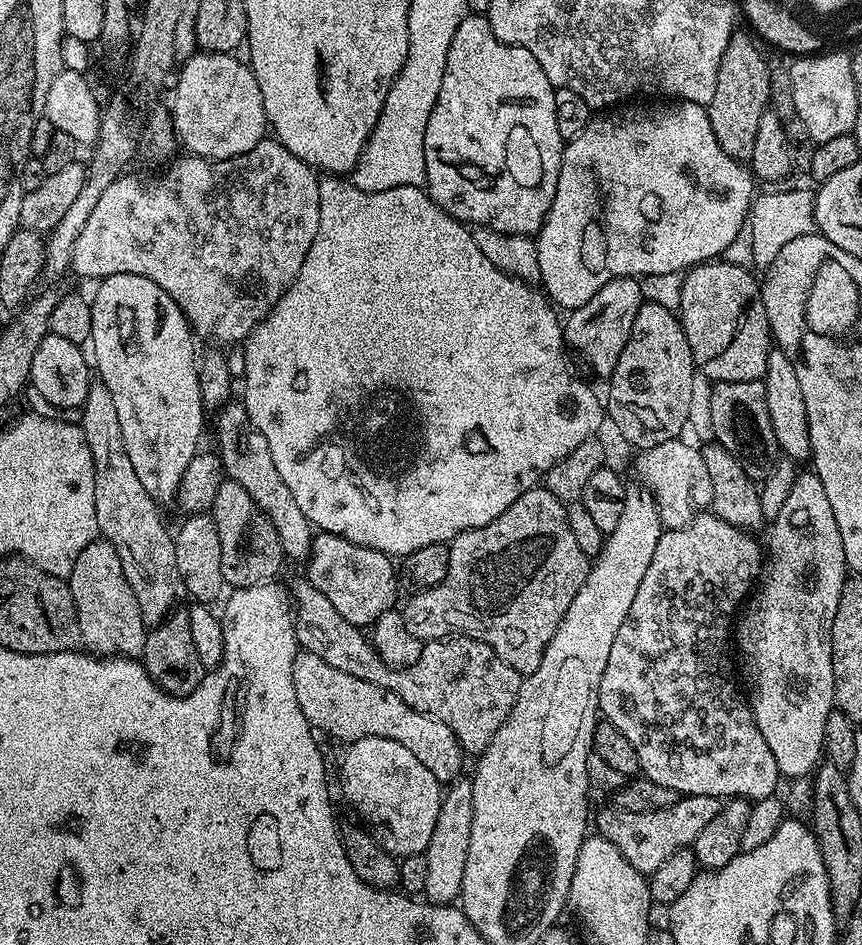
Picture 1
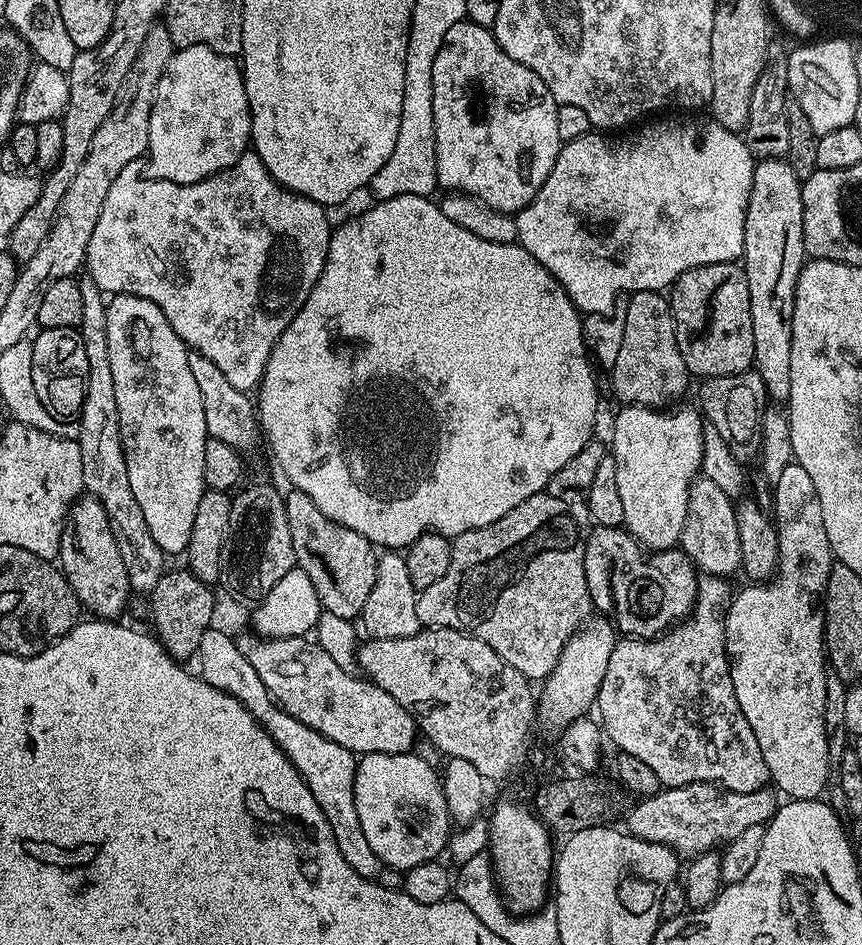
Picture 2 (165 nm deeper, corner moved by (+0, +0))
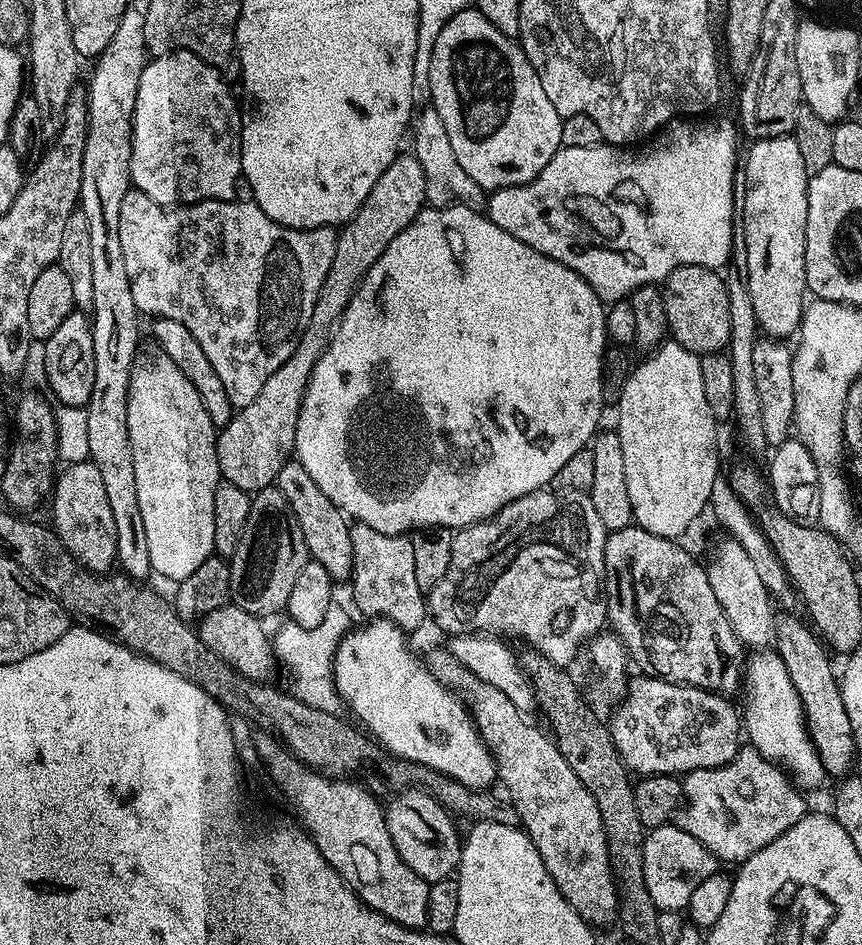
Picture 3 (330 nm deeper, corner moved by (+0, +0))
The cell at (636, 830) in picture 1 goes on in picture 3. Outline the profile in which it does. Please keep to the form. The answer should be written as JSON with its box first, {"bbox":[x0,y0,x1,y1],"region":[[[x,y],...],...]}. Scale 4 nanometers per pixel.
{"bbox":[678,746,806,862],"region":[[[751,746],[741,747],[731,764],[724,764],[721,768],[699,768],[687,773],[682,783],[684,803],[678,813],[678,823],[686,830],[686,834],[696,839],[703,851],[705,848],[710,855],[717,856],[720,860],[743,862],[750,859],[755,852],[762,850],[762,846],[774,842],[774,838],[790,830],[790,826],[794,826],[794,822],[806,814],[805,793],[797,787],[784,768],[772,763]]]}

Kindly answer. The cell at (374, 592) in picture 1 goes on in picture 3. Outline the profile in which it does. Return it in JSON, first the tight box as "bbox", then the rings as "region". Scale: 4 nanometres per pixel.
{"bbox":[274,458,354,581],"region":[[[289,458],[282,470],[278,470],[274,486],[286,498],[302,530],[309,557],[326,566],[326,574],[330,574],[333,581],[347,581],[352,574],[354,550],[350,546],[350,524],[344,513],[334,506],[334,502],[330,502],[330,498],[326,498],[326,494],[322,494],[322,490],[314,483],[314,478],[310,478],[306,466],[302,466],[295,458]]]}

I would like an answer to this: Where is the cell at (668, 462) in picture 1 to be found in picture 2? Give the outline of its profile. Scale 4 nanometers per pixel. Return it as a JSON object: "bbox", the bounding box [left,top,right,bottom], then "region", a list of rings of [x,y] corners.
{"bbox":[682,476,742,578],"region":[[[703,476],[693,481],[688,495],[682,551],[691,558],[701,573],[732,578],[732,575],[740,572],[742,549],[738,546],[738,524],[733,499]]]}

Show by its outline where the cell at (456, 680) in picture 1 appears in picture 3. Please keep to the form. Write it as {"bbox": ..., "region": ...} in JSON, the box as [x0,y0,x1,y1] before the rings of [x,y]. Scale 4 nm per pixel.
{"bbox":[430,646,620,926],"region":[[[440,646],[433,654],[430,667],[434,676],[464,701],[464,707],[468,709],[472,723],[476,725],[488,751],[496,759],[496,774],[499,783],[504,783],[504,788],[508,791],[507,799],[520,815],[520,824],[534,842],[550,878],[558,886],[568,905],[589,926],[608,924],[611,920],[613,923],[618,916],[620,894],[616,876],[612,873],[602,814],[598,814],[598,802],[594,802],[594,794],[590,794],[590,790],[582,786],[578,774],[570,770],[566,758],[556,746],[555,739],[551,735],[543,736],[534,725],[527,724],[523,716],[525,713],[516,708],[514,702],[510,702],[510,698],[506,698],[506,694],[498,690],[498,686],[492,686],[490,682],[478,678],[458,658],[454,658],[454,654],[450,654],[447,647]]]}

